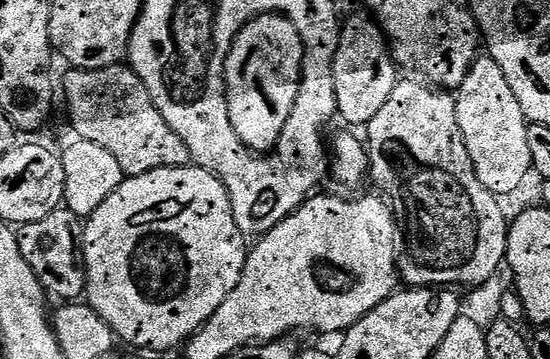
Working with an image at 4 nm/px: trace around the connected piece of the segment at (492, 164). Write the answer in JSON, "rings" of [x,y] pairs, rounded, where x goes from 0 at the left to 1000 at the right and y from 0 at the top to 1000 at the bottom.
{"rings":[[[878,148],[865,162],[845,226],[831,245],[827,301],[831,348],[838,359],[845,415],[853,415],[867,504],[875,504],[875,515],[882,515],[882,526],[889,526],[902,549],[933,540],[956,504],[958,485],[964,490],[969,476],[958,379],[962,345],[947,292],[940,292],[940,270],[933,270],[933,248],[925,248],[925,226],[918,226],[918,203],[911,203],[911,181],[904,181],[891,153]]]}

